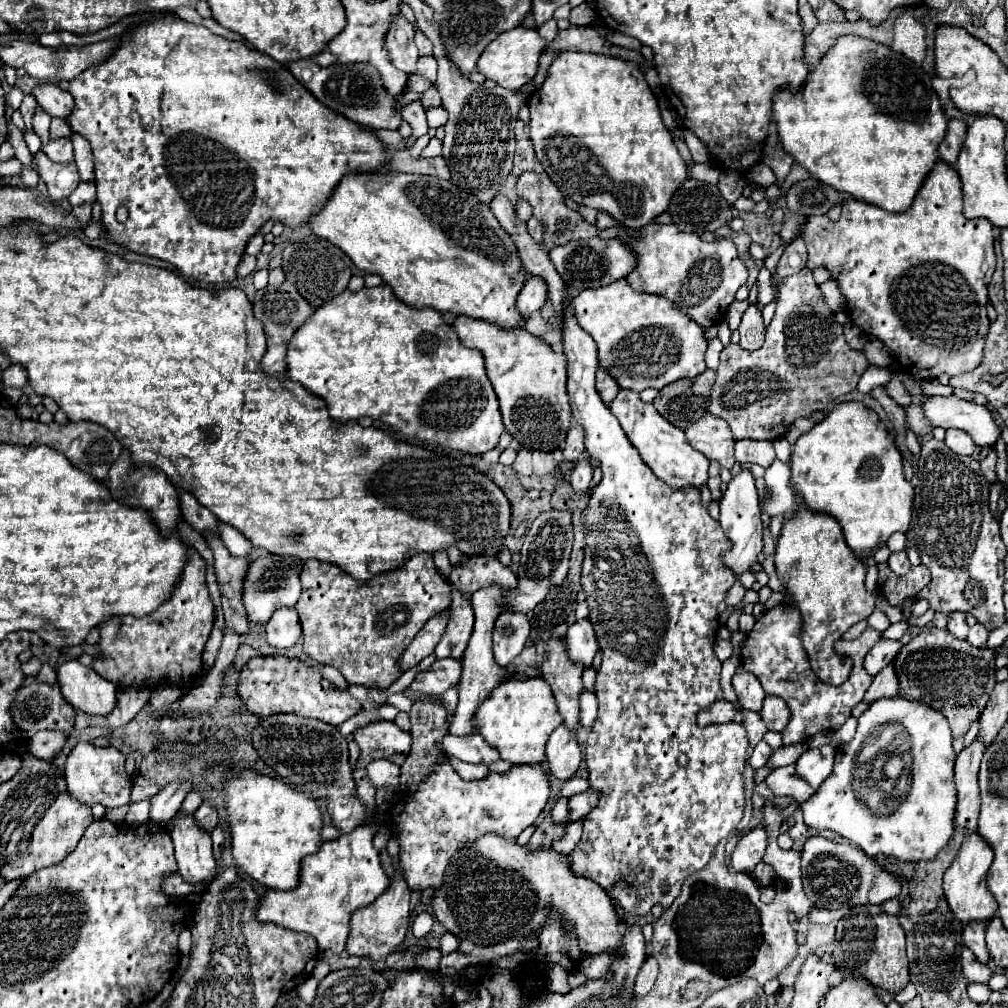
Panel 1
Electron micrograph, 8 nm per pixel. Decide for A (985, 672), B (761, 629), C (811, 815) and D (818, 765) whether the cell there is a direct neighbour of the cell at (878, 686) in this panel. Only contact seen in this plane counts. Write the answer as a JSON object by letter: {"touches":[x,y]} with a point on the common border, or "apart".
{"A":{"touches":[897,676]},"B":{"touches":[868,688]},"C":{"touches":[884,696]},"D":"apart"}

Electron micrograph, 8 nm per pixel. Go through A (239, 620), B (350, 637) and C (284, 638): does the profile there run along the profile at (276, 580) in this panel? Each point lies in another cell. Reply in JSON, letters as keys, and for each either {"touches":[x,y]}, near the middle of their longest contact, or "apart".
{"A":{"touches":[241,593]},"B":{"touches":[301,588]},"C":{"touches":[276,611]}}

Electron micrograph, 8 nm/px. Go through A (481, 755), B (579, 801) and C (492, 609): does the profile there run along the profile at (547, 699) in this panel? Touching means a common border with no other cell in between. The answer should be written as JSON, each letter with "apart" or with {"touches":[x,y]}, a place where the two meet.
{"A":{"touches":[490,743]},"B":"apart","C":{"touches":[480,705]}}

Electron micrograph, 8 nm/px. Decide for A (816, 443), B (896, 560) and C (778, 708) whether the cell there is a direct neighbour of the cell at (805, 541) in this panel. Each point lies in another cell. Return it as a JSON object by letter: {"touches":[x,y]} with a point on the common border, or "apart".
{"A":{"touches":[838,522]},"B":"apart","C":"apart"}

